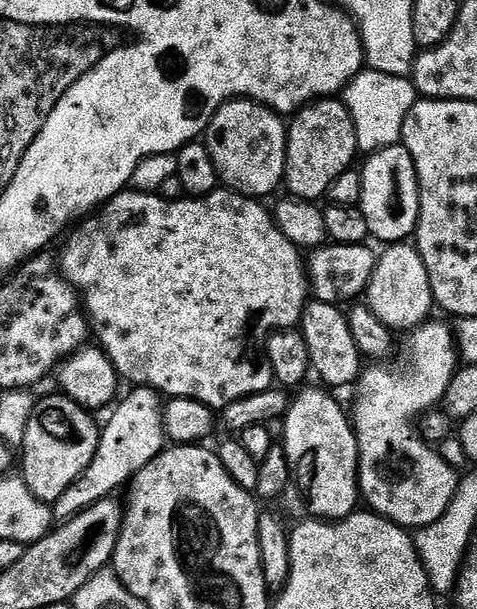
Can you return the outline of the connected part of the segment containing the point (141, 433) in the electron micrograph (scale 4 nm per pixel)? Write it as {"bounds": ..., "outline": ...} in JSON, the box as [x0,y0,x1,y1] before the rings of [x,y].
{"bounds":[54,388,166,520],"outline":[[[136,388],[124,399],[115,403],[116,411],[112,419],[102,426],[100,443],[93,462],[76,477],[66,492],[54,503],[54,514],[60,520],[67,520],[80,514],[95,502],[104,498],[111,498],[119,486],[127,487],[139,470],[146,468],[166,449],[166,435],[164,430],[164,411],[161,395],[151,388]]]}

